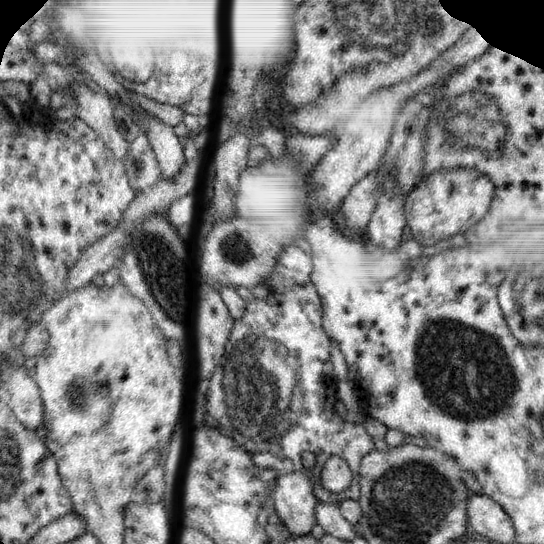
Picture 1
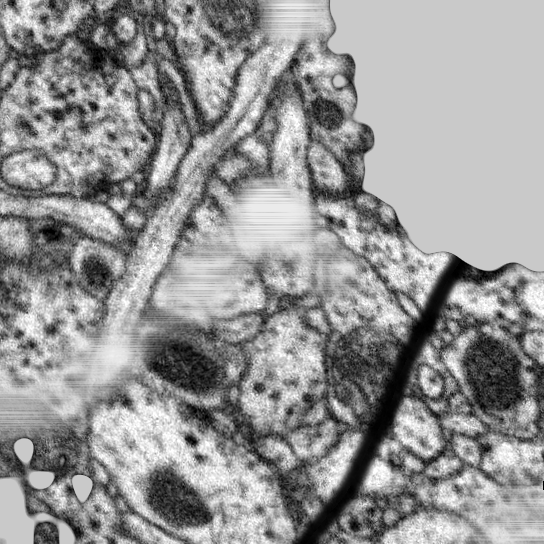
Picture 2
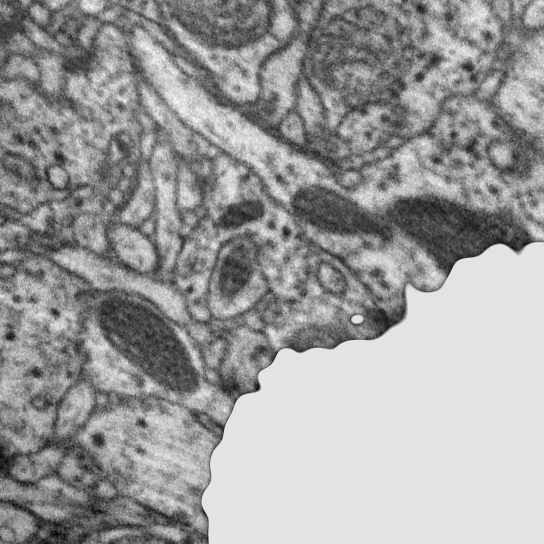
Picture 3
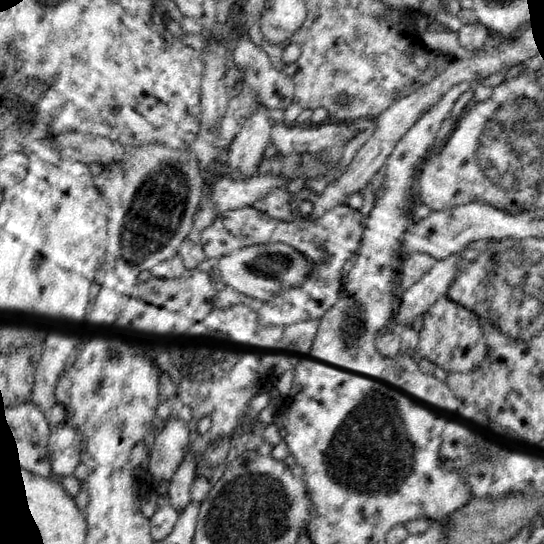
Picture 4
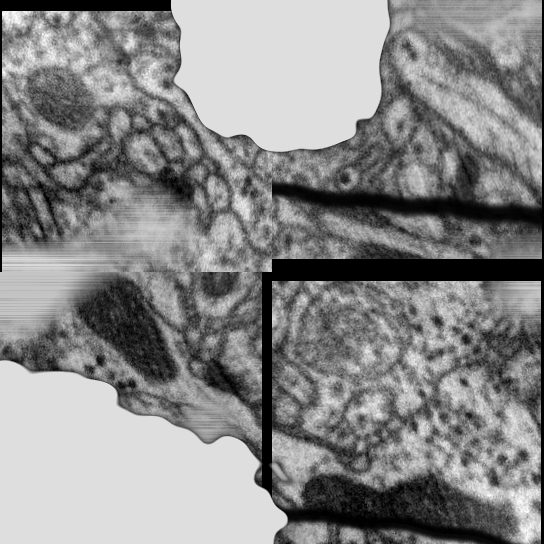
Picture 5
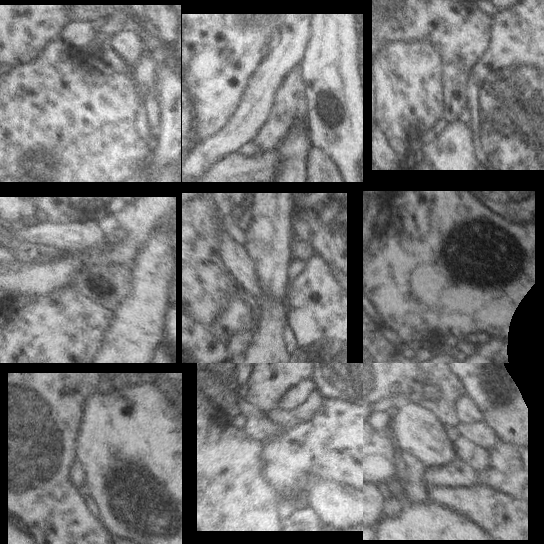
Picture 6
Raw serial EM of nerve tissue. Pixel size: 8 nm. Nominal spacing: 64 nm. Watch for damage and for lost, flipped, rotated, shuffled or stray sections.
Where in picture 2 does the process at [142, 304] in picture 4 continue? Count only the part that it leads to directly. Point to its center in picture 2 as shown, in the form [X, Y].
[289, 376]

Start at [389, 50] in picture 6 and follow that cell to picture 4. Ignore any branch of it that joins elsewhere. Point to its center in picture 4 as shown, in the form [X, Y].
[449, 336]

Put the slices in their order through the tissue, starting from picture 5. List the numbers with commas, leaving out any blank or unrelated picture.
5, 3, 4, 1, 2, 6

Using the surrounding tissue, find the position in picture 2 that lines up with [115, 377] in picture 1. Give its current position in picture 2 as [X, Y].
[191, 477]

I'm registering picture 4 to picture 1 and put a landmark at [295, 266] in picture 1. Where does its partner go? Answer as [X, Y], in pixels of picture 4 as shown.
[319, 299]

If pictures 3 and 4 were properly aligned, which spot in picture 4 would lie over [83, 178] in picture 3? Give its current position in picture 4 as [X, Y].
[299, 74]

